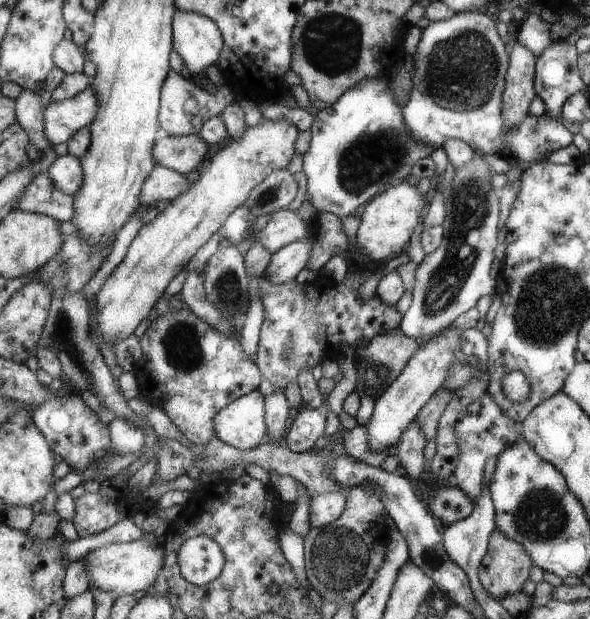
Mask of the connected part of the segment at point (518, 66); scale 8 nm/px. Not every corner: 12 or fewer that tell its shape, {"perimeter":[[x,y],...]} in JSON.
{"perimeter":[[522,44],[508,52],[503,111],[514,129],[528,114],[535,57]]}

